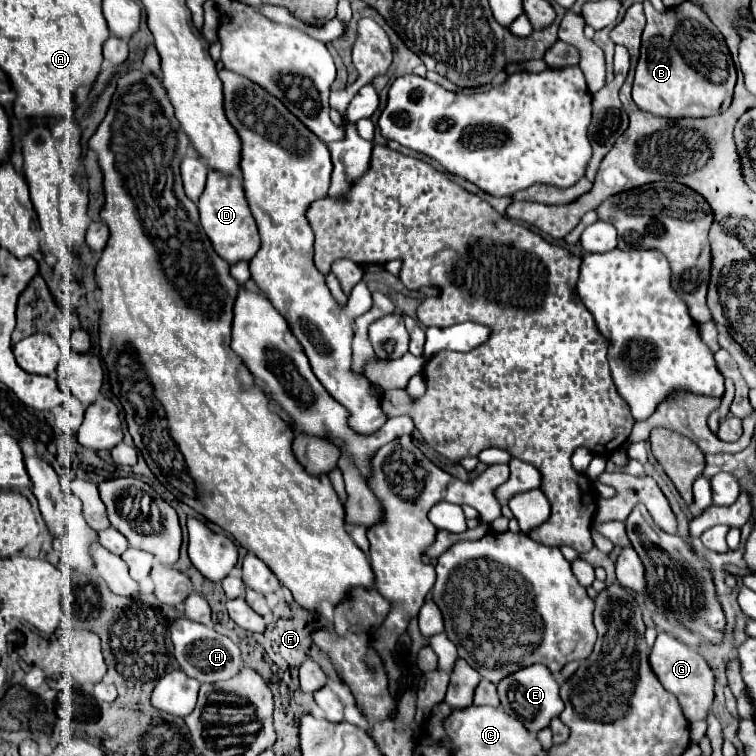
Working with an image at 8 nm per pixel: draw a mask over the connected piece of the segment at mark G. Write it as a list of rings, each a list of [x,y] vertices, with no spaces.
[[[659,633],[655,645],[651,647],[651,655],[649,655],[651,667],[657,673],[659,681],[665,685],[665,689],[669,689],[671,693],[675,693],[675,697],[679,699],[679,705],[685,713],[685,719],[689,723],[693,721],[701,721],[707,719],[713,699],[715,699],[715,675],[711,671],[711,667],[707,665],[707,661],[691,647],[687,647],[685,643],[681,643],[679,639],[667,635],[667,633]]]

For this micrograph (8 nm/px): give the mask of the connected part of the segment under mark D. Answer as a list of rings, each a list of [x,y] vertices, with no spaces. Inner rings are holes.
[[[209,169],[207,185],[199,199],[199,213],[201,213],[201,225],[207,237],[211,239],[213,249],[225,261],[229,261],[229,265],[237,261],[251,261],[253,253],[257,253],[259,249],[259,233],[245,197],[245,189],[237,177],[227,177],[219,171]]]

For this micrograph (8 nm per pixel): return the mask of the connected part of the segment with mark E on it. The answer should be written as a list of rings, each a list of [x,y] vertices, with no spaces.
[[[529,665],[523,667],[511,675],[507,675],[499,685],[499,699],[501,699],[501,707],[505,713],[509,713],[511,717],[519,719],[523,723],[523,727],[531,733],[537,733],[541,729],[545,729],[553,717],[557,717],[563,709],[563,701],[559,697],[559,685],[555,681],[555,677],[551,675],[551,671],[545,665]]]

